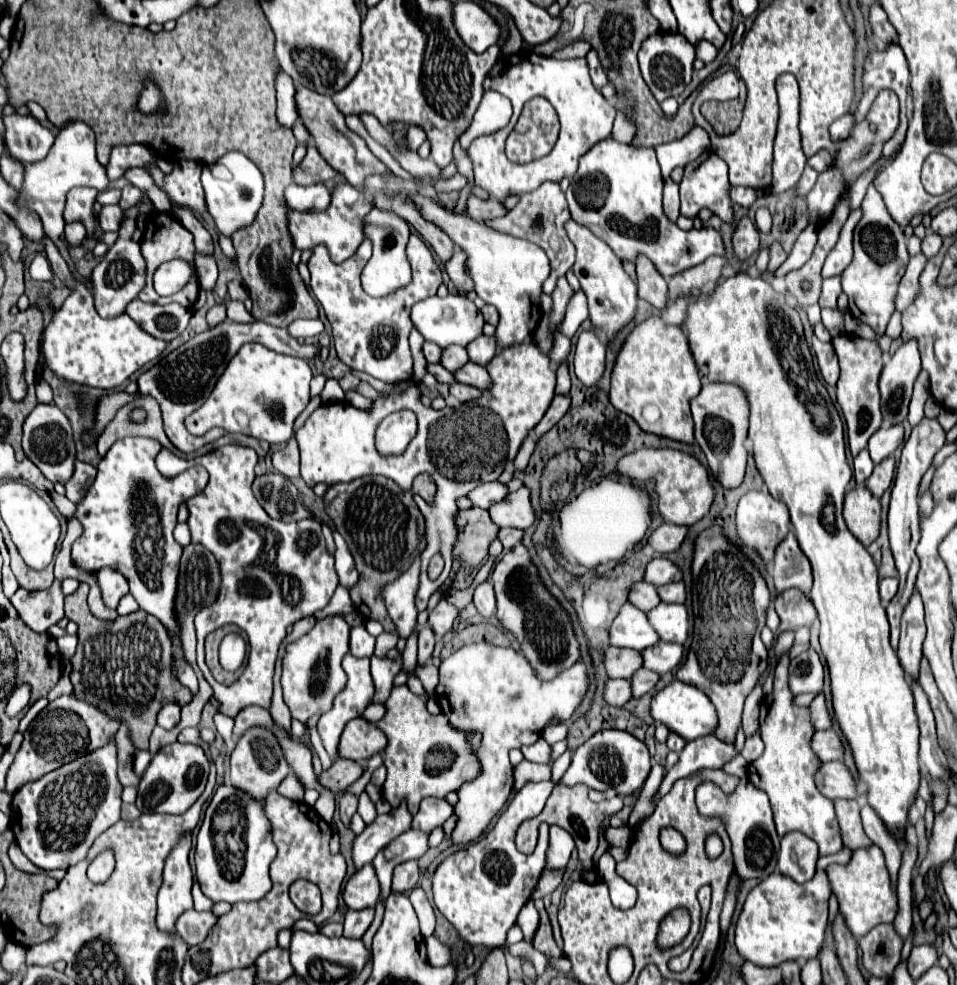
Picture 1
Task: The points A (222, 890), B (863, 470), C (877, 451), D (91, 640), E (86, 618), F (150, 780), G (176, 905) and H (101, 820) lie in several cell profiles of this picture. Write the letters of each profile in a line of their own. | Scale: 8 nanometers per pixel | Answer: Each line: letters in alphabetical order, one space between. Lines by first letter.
A
B
C
D E
F
G
H

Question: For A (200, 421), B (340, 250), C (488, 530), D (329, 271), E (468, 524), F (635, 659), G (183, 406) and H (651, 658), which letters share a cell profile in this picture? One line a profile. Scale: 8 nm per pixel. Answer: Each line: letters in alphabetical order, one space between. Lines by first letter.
A
B
C E
D
F
G
H

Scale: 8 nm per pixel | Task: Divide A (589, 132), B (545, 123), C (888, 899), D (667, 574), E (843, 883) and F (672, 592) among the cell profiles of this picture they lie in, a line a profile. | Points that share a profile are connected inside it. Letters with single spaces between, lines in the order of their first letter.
A
B
C E
D
F

